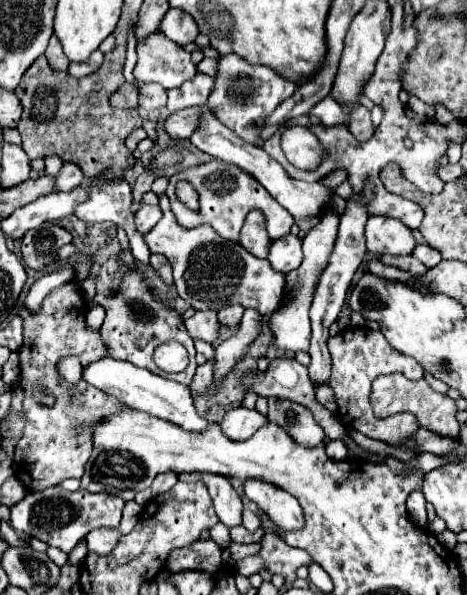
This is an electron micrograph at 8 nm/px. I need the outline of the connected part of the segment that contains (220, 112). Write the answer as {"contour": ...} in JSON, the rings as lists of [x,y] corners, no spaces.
{"contour":[[[236,54],[230,56],[220,56],[220,66],[218,66],[218,76],[214,78],[216,86],[208,98],[208,106],[214,110],[216,118],[234,130],[240,138],[254,146],[262,146],[264,142],[260,140],[260,130],[262,122],[268,114],[276,110],[276,106],[290,98],[294,90],[298,88],[296,82],[290,82],[282,76],[278,76],[272,68],[266,66],[252,66],[238,58]]]}

